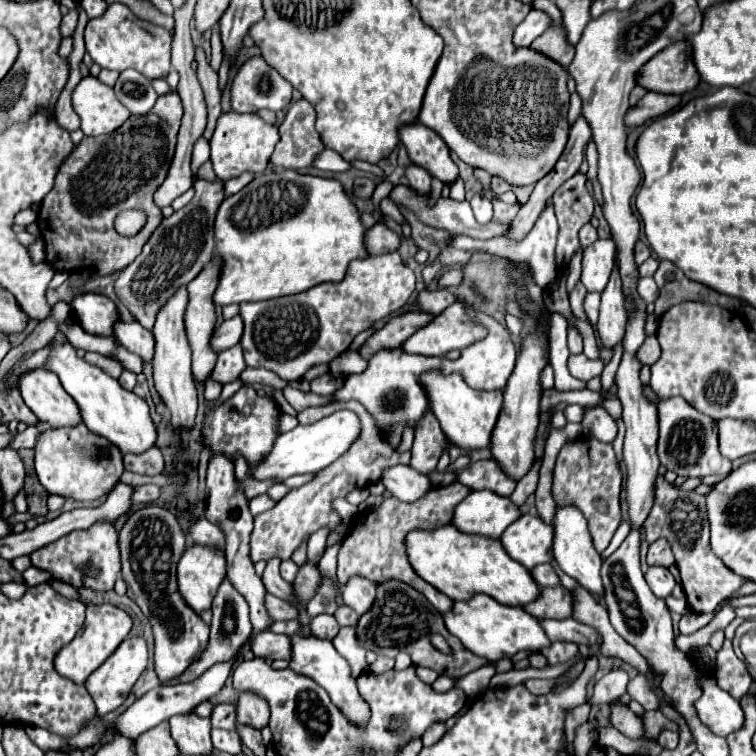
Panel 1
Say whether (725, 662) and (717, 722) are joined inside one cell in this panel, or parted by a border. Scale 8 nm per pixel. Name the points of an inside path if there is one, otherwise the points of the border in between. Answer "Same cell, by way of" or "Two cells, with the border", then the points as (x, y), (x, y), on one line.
Two cells, with the border (714, 674), (717, 677), (718, 686), (728, 692), (732, 698), (739, 701)

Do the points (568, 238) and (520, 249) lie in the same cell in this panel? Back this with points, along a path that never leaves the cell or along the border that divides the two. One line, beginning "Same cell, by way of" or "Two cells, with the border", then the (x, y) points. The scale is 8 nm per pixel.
Two cells, with the border (551, 203), (553, 204), (553, 207), (555, 209), (557, 223), (559, 224), (559, 234), (557, 237), (555, 257), (557, 267), (559, 267), (560, 270)

